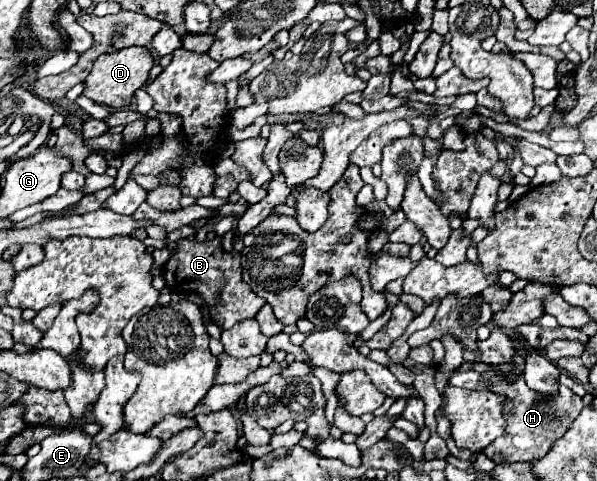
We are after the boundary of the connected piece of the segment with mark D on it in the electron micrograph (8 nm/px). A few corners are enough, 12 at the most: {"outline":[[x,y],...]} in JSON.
{"outline":[[147,47],[99,55],[83,95],[127,107],[155,59]]}

